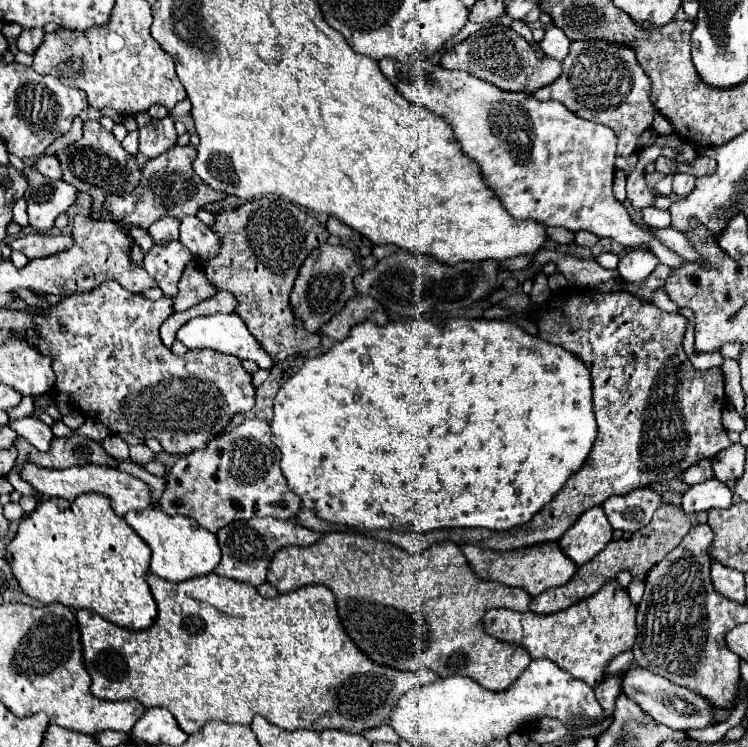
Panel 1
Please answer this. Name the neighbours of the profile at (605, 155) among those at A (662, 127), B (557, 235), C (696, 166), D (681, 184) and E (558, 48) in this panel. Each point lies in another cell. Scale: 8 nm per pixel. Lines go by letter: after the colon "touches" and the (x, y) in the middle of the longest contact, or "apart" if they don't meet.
A: apart
B: touches (561, 227)
C: apart
D: apart
E: apart

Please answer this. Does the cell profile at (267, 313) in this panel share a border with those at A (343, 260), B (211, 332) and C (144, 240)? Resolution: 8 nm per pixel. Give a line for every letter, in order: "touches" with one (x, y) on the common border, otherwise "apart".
A: touches (293, 286)
B: touches (253, 336)
C: apart

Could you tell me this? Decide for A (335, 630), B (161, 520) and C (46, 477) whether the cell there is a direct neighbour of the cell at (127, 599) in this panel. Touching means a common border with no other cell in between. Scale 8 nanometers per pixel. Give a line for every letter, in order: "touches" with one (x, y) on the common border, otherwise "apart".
A: touches (120, 625)
B: touches (141, 539)
C: touches (86, 493)

